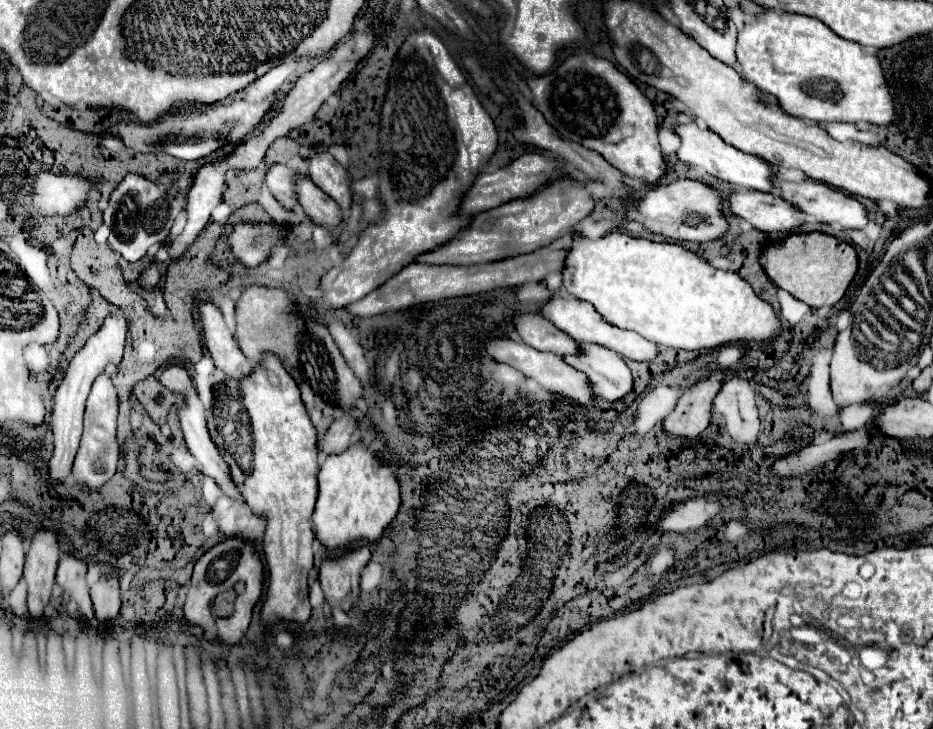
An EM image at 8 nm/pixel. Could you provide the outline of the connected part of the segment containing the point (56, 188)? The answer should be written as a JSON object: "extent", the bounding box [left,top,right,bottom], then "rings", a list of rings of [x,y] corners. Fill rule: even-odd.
{"extent":[33,172,89,216],"rings":[[[41,172],[33,176],[33,192],[35,192],[35,206],[39,208],[41,216],[53,214],[69,214],[73,208],[79,208],[89,190],[89,180],[69,174],[49,174]]]}

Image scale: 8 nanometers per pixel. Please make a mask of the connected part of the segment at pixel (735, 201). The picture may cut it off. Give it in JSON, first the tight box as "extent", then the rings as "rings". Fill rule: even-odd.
{"extent":[731,190,803,234],"rings":[[[741,190],[731,194],[731,212],[753,224],[761,232],[783,232],[789,234],[803,226],[801,210],[787,202],[781,196],[773,196],[767,192],[749,192]]]}

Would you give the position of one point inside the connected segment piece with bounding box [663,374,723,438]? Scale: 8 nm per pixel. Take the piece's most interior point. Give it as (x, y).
(691, 416)

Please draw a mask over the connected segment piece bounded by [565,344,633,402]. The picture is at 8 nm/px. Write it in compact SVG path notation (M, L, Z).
M581 344L581 356L565 358L565 362L585 372L595 384L595 392L607 402L617 402L633 390L631 370L613 350L595 344Z

